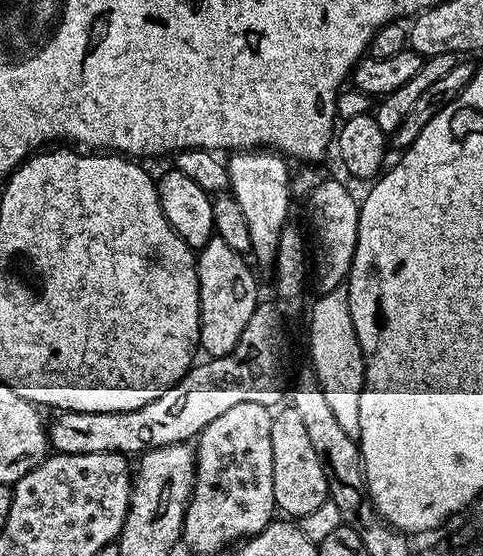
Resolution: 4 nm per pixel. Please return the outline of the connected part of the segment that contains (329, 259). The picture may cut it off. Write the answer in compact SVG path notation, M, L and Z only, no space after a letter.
M331 177L324 178L309 202L315 210L315 235L319 238L315 251L313 247L313 275L314 279L316 275L316 292L322 293L343 287L347 274L351 272L359 236L359 203L347 192L345 184Z

